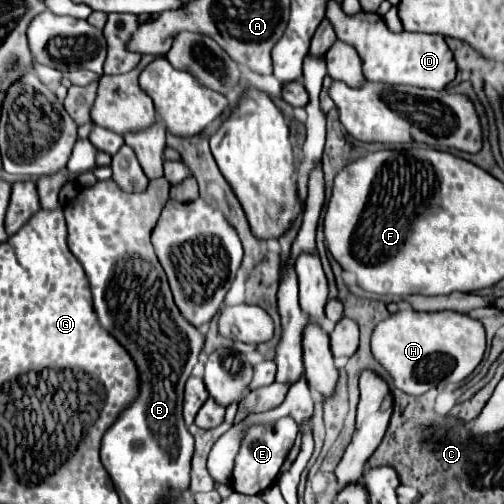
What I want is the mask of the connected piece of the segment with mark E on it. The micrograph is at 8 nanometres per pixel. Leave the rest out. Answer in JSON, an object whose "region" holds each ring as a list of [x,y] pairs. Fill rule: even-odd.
{"region":[[[281,418],[275,426],[253,426],[253,428],[249,428],[245,432],[243,444],[241,444],[239,454],[235,458],[233,490],[241,492],[241,494],[259,494],[259,492],[267,490],[277,478],[277,474],[279,474],[279,470],[281,470],[293,442],[295,442],[297,430],[299,430],[299,426],[295,424],[293,418]]]}

